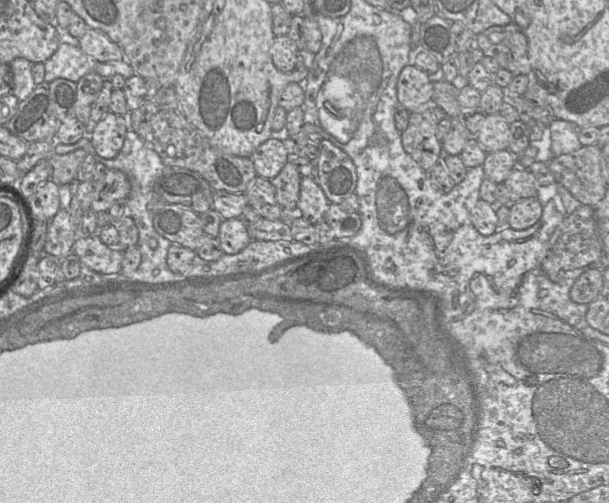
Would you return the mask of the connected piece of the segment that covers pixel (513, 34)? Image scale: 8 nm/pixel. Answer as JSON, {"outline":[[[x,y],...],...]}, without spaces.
{"outline":[[[513,24],[489,27],[475,36],[475,46],[485,56],[494,58],[501,68],[508,70],[513,76],[531,74],[527,37]]]}

